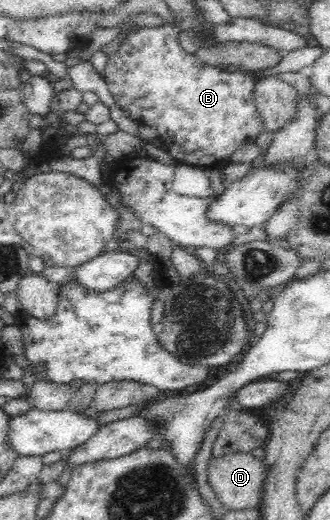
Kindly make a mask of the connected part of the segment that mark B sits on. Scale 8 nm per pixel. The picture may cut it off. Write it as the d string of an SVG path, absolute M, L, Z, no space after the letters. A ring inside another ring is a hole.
M166 21L158 27L138 27L133 34L130 34L123 40L119 50L110 55L106 68L102 71L103 78L115 105L122 110L127 111L128 116L136 123L142 123L149 127L155 127L158 131L158 137L161 139L161 147L164 148L175 161L179 164L193 165L200 168L219 168L223 166L233 155L233 152L245 143L255 143L257 135L265 132L265 124L261 119L261 114L257 110L255 101L253 101L253 90L256 84L255 73L252 72L231 72L222 70L221 67L213 67L201 61L195 54L185 53L181 44L179 44L179 33L181 29L171 22Z

